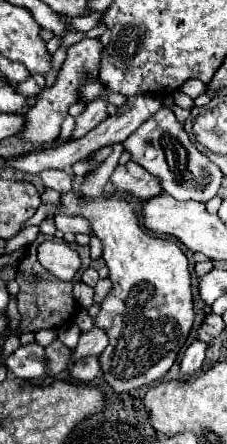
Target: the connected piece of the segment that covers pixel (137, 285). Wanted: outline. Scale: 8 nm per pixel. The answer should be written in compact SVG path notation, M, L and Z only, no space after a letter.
M69 191L61 195L59 205L41 203L37 213L27 221L27 225L39 225L47 217L55 215L79 215L87 219L91 223L91 229L103 243L103 259L109 267L109 277L113 281L113 289L107 295L107 299L101 303L99 317L95 317L95 325L103 327L109 335L109 345L101 353L101 369L105 381L111 385L113 391L125 393L163 379L165 373L175 363L179 349L185 347L195 321L189 259L175 241L151 237L151 233L147 233L147 229L141 225L139 215L135 213L135 209L131 207L131 203L123 193L113 193L109 197L107 195L83 197L77 191Z

